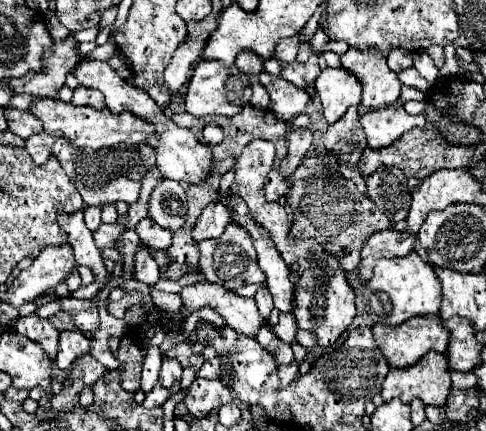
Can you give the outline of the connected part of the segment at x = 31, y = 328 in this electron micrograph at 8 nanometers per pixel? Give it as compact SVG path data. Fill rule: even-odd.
M35 314L29 316L21 316L15 322L15 332L21 332L27 338L33 338L35 342L41 344L41 348L45 350L45 354L55 360L57 356L57 340L59 340L59 330L55 328L55 324L47 318L37 318Z

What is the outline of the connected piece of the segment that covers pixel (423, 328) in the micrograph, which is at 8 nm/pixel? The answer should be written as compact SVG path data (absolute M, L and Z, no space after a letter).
M439 314L413 316L411 320L399 324L399 326L393 326L393 328L383 326L383 324L375 324L373 326L373 336L375 336L375 342L381 348L383 356L387 358L389 366L395 366L395 368L407 368L407 366L415 364L429 350L445 354L447 346L449 346L449 340L451 340L451 332L443 326L443 318Z

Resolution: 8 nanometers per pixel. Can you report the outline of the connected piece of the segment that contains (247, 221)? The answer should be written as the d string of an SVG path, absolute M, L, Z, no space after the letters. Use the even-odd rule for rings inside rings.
M221 194L219 200L225 206L231 206L231 210L235 210L237 214L237 224L241 224L253 238L255 250L257 250L257 258L259 258L259 266L267 276L267 288L273 294L273 302L275 308L281 314L291 314L291 300L293 300L293 284L289 280L289 268L283 262L281 254L277 252L273 240L267 236L267 232L263 232L263 228L257 228L257 224L251 220L249 212L247 212L247 204L243 204L243 200L239 198L229 198L227 194Z

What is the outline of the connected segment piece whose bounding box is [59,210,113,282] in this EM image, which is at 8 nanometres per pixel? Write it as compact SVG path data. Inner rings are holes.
M83 210L71 214L71 216L59 216L59 224L63 224L63 230L69 236L69 244L75 250L75 260L81 266L87 266L95 274L95 282L109 282L113 274L105 268L101 250L93 242L91 230L83 222Z

